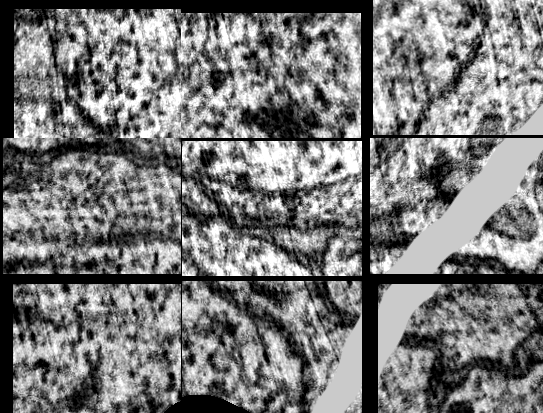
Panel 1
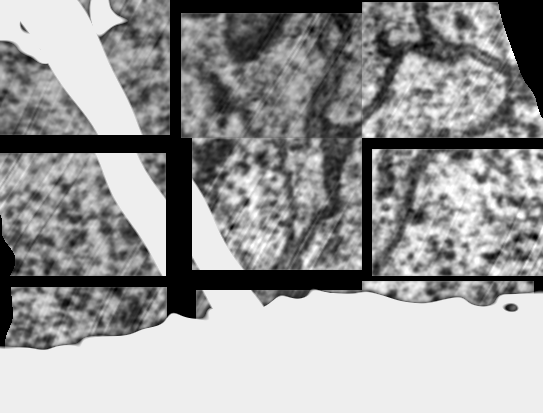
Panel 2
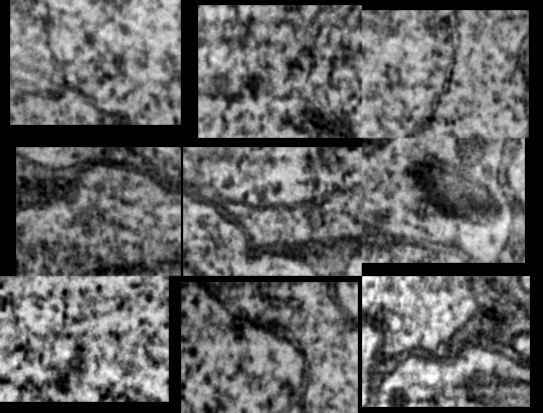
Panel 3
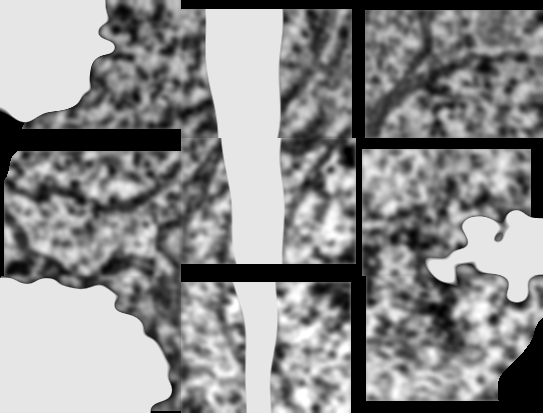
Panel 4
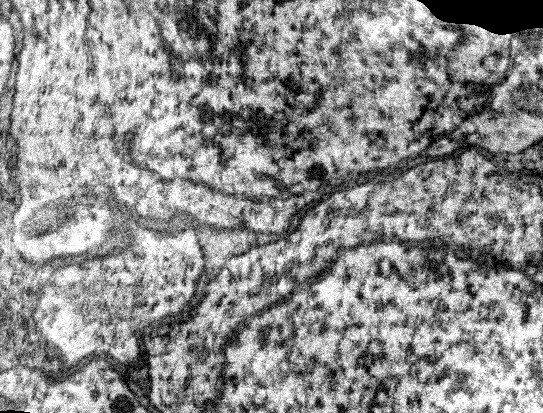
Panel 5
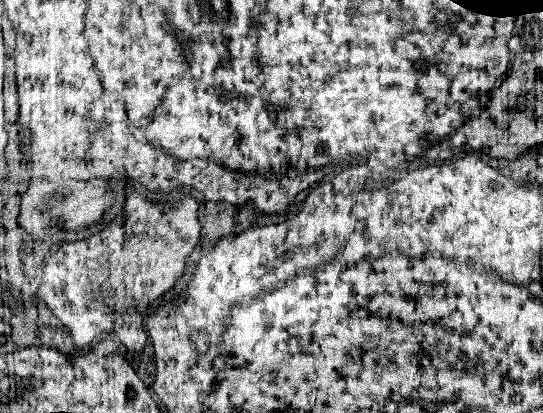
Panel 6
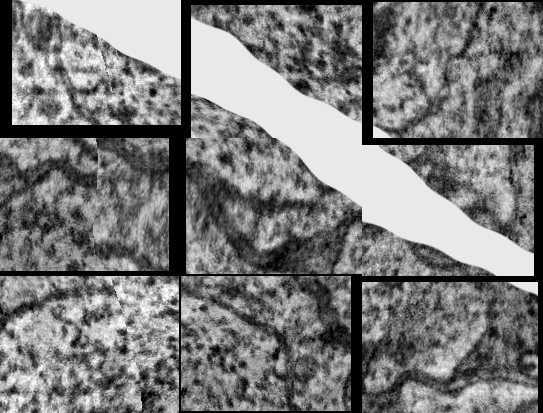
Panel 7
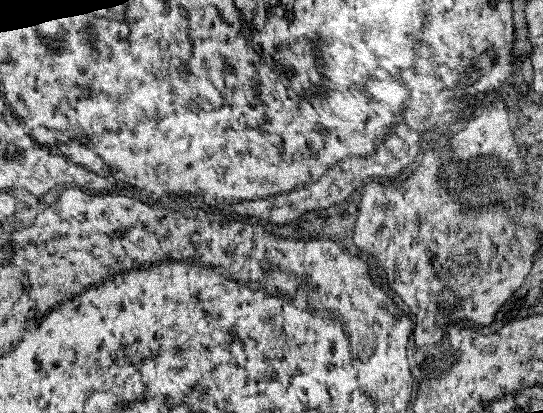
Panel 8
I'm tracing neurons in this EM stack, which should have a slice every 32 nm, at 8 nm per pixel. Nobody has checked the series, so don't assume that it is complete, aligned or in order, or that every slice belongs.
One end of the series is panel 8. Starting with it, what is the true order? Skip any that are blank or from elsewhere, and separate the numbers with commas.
8, 7, 6, 5, 4, 1, 3, 2

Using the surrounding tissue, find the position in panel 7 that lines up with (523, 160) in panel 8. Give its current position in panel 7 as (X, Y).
(513, 197)

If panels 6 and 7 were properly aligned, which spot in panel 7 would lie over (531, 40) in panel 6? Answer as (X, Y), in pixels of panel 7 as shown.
(39, 32)

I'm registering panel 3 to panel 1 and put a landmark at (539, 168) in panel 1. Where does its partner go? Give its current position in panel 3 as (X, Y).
(501, 156)

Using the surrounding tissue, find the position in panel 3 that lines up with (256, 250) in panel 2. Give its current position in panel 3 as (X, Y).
(225, 166)

